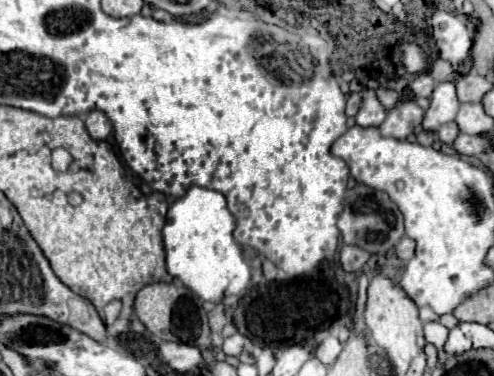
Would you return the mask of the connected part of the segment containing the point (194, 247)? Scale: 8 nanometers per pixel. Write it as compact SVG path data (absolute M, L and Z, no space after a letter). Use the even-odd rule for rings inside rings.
M190 185L182 197L168 207L166 225L162 229L166 267L172 277L178 277L204 301L222 301L248 289L252 267L242 257L242 247L234 239L236 221L228 211L222 193Z

